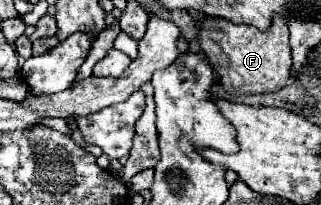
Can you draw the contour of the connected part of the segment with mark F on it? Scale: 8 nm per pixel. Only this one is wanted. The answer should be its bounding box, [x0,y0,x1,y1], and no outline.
[196,16,292,96]

